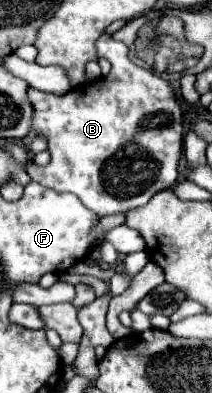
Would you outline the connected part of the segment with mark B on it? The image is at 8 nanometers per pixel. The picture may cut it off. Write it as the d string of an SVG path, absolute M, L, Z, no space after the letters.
M103 35L97 41L97 53L111 61L107 77L79 85L65 95L45 93L33 87L27 89L27 97L33 105L31 131L37 137L47 139L47 151L51 153L51 163L47 167L27 165L27 173L33 181L59 193L77 195L89 211L105 217L143 207L155 193L175 185L179 177L177 165L183 151L183 111L177 105L169 83L149 69L135 65L129 59L129 47L125 43Z

